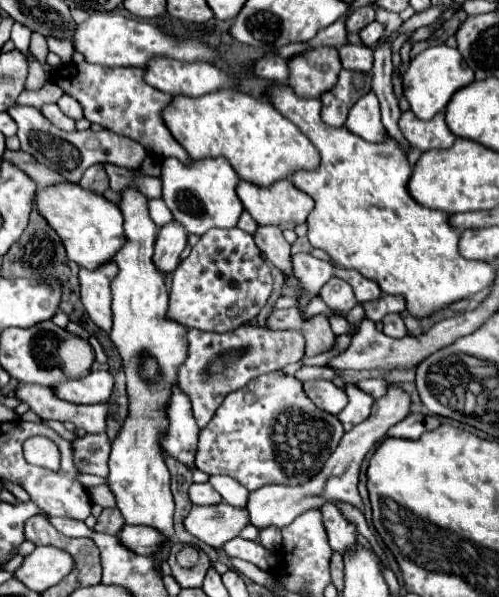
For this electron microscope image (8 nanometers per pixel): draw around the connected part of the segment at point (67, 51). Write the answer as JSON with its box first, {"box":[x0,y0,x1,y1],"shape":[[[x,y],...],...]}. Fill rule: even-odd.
{"box":[46,36,75,63],"shape":[[[53,36],[48,37],[46,41],[49,51],[59,55],[63,63],[70,63],[72,61],[75,49],[70,41],[60,40]]]}

